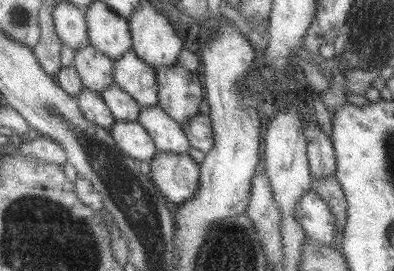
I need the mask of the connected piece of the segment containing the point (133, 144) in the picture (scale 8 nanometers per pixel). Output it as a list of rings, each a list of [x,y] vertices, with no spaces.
[[[139,120],[117,121],[111,132],[122,150],[136,160],[151,164],[153,156],[160,151],[153,136],[150,136],[149,131]]]

